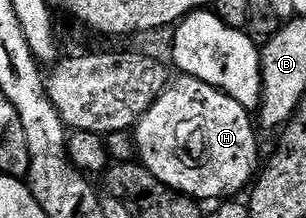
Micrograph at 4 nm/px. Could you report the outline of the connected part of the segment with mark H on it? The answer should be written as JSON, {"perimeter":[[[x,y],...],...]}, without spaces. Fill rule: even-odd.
{"perimeter":[[[178,75],[137,122],[137,160],[159,182],[198,202],[236,197],[236,192],[244,193],[254,183],[259,172],[258,129],[249,116],[250,109],[218,88],[194,76]]]}

